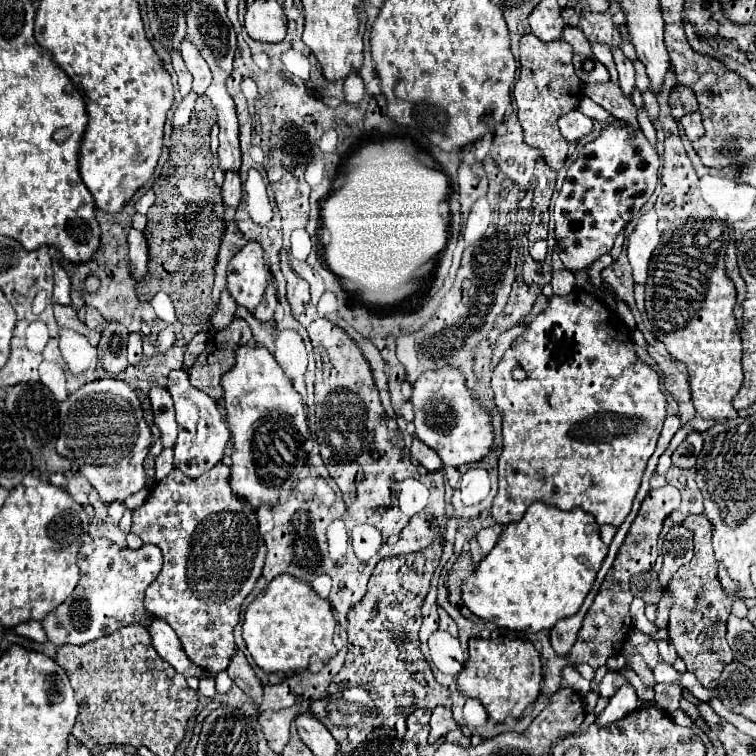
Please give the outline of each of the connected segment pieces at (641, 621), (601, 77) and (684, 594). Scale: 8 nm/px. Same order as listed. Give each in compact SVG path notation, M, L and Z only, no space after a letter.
M634 598L630 605L630 615L635 628L647 635L653 635L659 629L645 616L645 603L641 598Z
M565 27L563 41L567 41L575 51L573 65L575 65L575 73L583 83L609 81L607 67L595 59L595 55L591 53L591 43L587 41L587 37L579 27Z
M691 515L685 519L685 527L695 535L695 557L691 563L679 567L667 585L667 593L673 597L673 607L669 613L669 639L677 649L677 655L683 659L687 671L695 673L705 687L717 687L719 675L725 665L733 661L731 647L725 639L725 623L731 613L735 599L723 595L723 587L717 577L717 563L711 545L711 523L705 515Z

